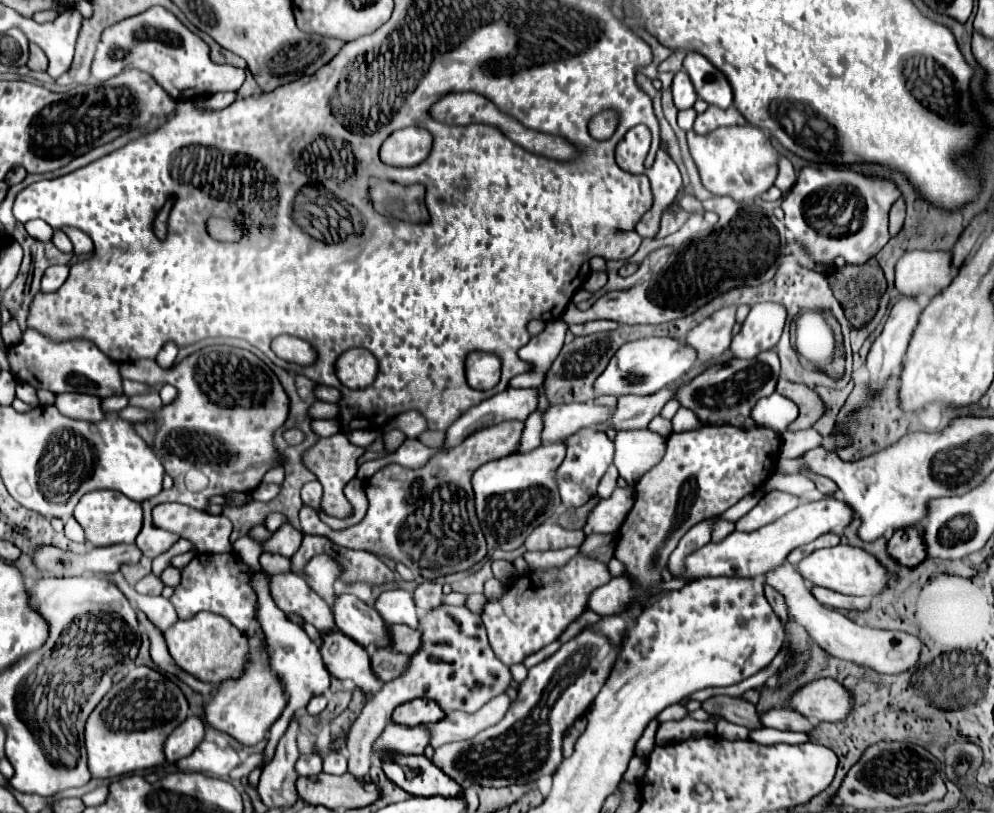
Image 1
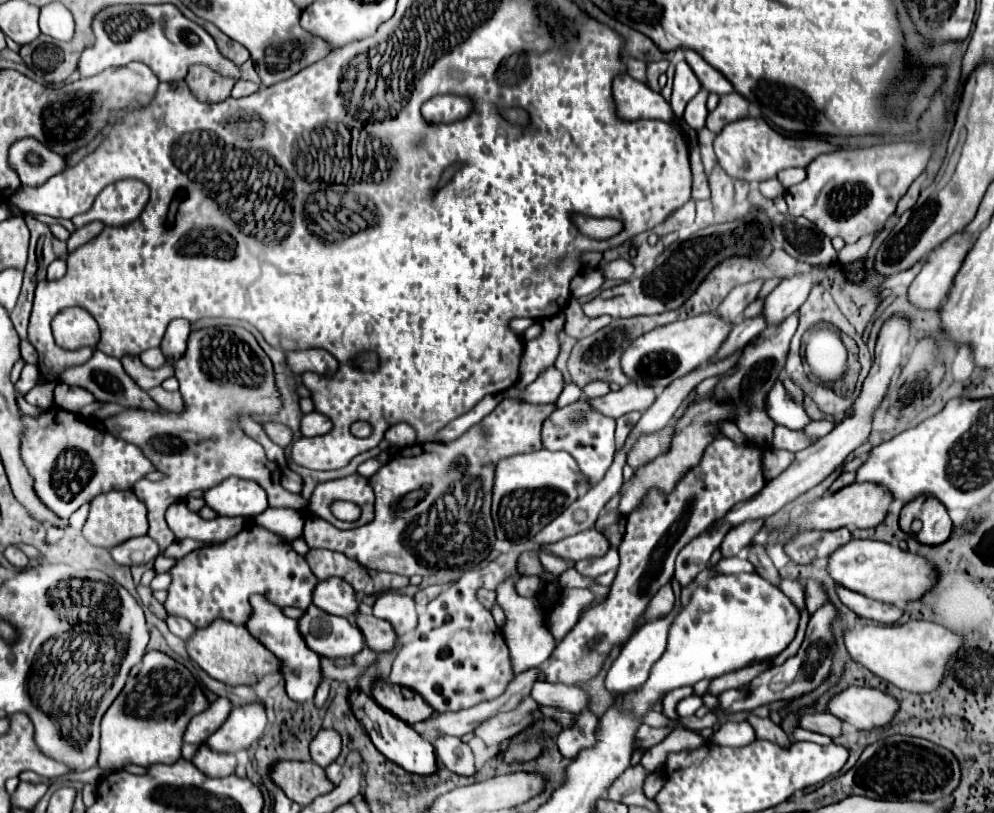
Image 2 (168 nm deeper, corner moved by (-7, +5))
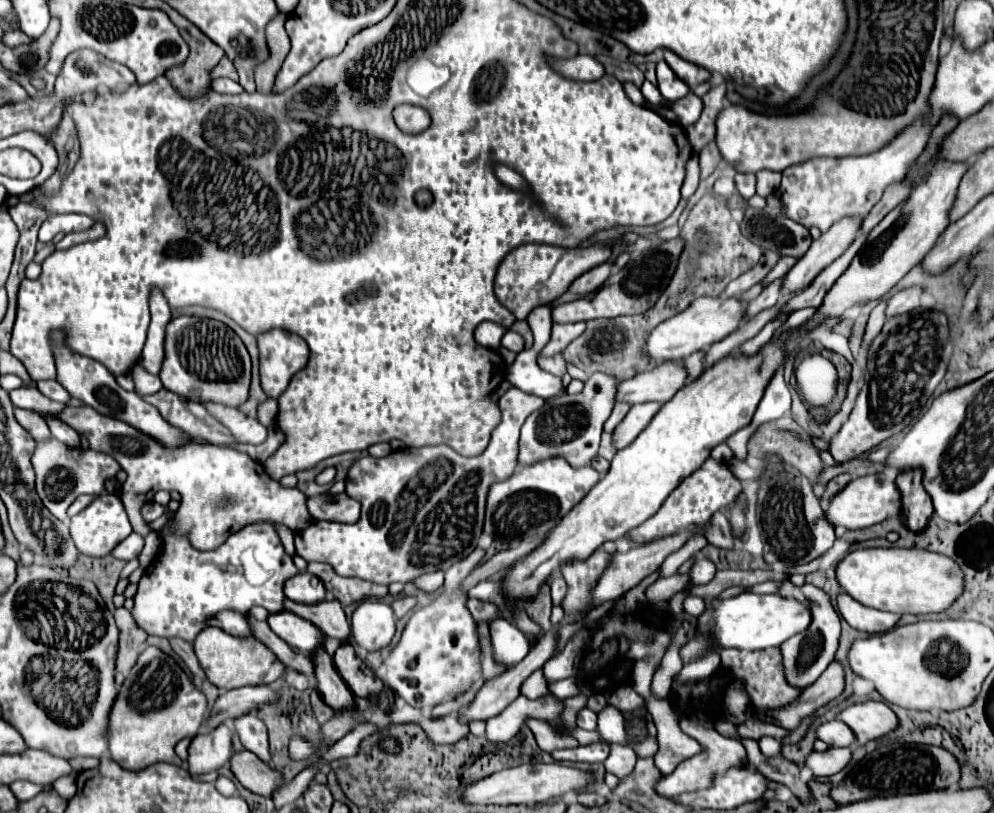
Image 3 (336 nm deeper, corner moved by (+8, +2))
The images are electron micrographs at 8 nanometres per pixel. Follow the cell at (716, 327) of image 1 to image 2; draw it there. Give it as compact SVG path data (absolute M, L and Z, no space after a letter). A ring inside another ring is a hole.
M764 279L760 281L750 281L750 283L744 283L744 285L738 285L734 287L728 297L722 301L722 305L718 307L718 315L728 319L730 323L736 323L742 319L742 311L746 309L748 303L752 303L756 297L758 297L758 291L762 289L764 285Z

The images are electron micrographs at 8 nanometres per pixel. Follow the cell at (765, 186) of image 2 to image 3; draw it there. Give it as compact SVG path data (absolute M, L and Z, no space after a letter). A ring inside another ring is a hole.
M735 174L735 186L739 194L749 200L755 194L755 174Z

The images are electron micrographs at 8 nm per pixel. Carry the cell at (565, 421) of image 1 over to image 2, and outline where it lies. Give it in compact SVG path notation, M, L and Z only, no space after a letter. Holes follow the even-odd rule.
M628 383L620 391L610 391L604 397L590 399L590 405L594 409L600 409L600 413L618 419L630 411L646 411L654 403L654 399L656 399L654 387L640 385L640 383Z

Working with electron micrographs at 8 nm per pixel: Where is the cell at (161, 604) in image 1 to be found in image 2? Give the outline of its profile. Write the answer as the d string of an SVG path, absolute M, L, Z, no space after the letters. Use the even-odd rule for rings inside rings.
M168 617L166 623L168 623L170 631L172 631L176 637L180 637L182 641L188 641L188 639L194 635L194 631L196 631L196 629L190 625L190 621L184 621L182 617Z

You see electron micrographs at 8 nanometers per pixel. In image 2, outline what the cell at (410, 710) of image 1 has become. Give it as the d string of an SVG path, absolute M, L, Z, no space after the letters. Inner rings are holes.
M384 681L372 683L372 699L410 725L424 721L434 713L430 705L424 705L424 699L416 691L400 685L388 685Z

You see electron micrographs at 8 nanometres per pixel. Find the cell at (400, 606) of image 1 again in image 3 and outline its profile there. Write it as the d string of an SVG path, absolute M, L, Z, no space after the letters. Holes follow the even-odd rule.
M377 598L361 600L351 616L351 632L359 646L365 650L379 650L395 636L393 608Z

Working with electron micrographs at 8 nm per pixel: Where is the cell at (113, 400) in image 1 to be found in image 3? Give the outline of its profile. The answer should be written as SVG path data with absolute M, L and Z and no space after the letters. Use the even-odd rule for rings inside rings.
M21 386L19 390L13 390L9 392L11 396L11 402L17 406L17 408L27 408L27 410L35 410L35 412L45 412L45 414L61 414L65 406L41 396L41 392L37 388L27 388L27 386Z

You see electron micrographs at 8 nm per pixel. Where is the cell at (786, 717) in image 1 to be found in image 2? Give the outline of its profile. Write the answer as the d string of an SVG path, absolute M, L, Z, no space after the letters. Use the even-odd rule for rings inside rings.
M816 713L816 715L804 715L800 719L802 729L810 729L814 733L828 735L832 739L842 735L842 721L830 713Z

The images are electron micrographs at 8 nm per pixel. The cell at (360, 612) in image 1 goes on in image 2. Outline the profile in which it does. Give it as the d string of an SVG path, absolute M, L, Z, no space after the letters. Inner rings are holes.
M328 577L316 583L312 591L312 603L326 613L352 617L358 611L358 601L354 597L354 589L340 577Z

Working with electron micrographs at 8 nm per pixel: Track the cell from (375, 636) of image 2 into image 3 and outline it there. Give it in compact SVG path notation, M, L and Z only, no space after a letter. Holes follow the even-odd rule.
M285 600L285 610L295 612L297 616L303 616L305 620L313 620L321 632L327 636L339 640L341 644L351 642L351 624L337 600L325 600L321 604L293 604L291 600Z

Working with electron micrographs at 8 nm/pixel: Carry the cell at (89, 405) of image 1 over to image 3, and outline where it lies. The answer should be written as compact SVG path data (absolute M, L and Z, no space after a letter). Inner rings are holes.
M41 380L41 382L37 382L37 388L39 388L39 392L43 396L47 396L47 398L51 398L55 402L69 404L69 400L71 400L69 392L57 380Z

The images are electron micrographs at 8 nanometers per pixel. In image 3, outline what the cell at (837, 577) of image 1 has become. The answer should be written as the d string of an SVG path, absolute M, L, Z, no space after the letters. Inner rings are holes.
M857 548L837 564L835 578L857 602L899 616L943 612L963 590L963 572L951 558L917 548Z

